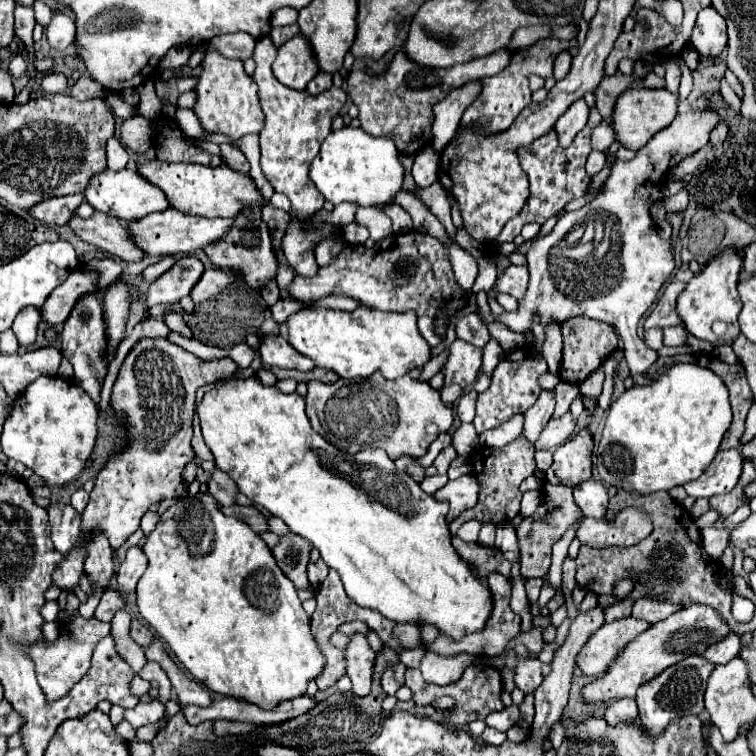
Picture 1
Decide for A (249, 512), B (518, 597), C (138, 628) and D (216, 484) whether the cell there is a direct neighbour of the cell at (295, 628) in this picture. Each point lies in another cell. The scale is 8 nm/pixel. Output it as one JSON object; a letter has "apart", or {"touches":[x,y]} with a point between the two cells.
{"A":{"touches":[240,519]},"B":"apart","C":{"touches":[148,626]},"D":{"touches":[215,498]}}

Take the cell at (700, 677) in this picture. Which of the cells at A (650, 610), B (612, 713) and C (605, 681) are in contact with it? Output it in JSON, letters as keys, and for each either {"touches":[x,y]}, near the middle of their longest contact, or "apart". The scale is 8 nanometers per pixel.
{"A":"apart","B":{"touches":[637,708]},"C":{"touches":[665,669]}}

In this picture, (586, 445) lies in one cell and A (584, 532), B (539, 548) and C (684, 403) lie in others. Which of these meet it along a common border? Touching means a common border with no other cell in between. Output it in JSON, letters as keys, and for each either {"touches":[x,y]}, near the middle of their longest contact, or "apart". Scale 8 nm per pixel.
{"A":"apart","B":{"touches":[559,483]},"C":{"touches":[592,457]}}

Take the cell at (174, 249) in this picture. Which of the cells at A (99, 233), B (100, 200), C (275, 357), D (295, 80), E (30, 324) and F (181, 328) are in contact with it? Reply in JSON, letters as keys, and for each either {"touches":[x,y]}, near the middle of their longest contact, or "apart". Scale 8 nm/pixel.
{"A":{"touches":[134,239]},"B":{"touches":[149,214]},"C":"apart","D":"apart","E":"apart","F":"apart"}

